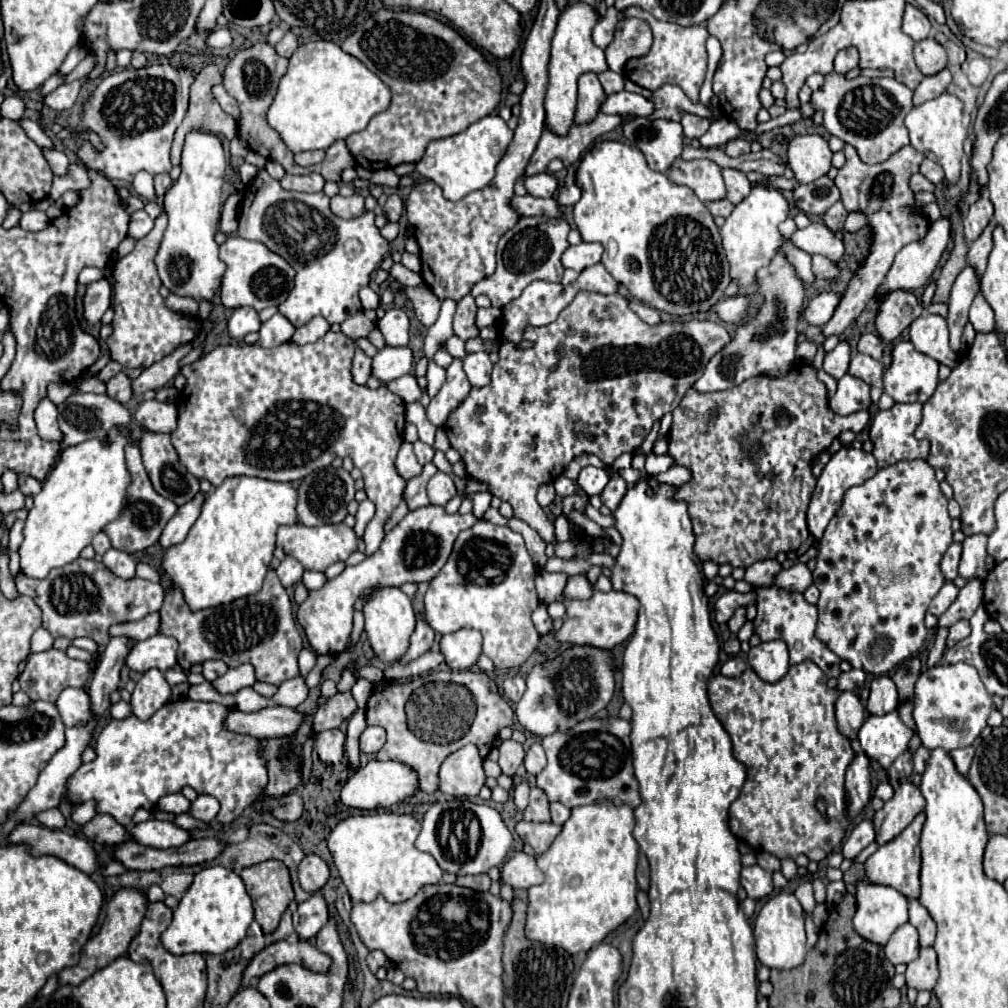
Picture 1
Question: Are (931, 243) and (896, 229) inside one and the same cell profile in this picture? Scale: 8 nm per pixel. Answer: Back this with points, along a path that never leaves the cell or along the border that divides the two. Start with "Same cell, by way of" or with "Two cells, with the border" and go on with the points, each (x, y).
Two cells, with the border (877, 294), (879, 285), (884, 283), (897, 253), (905, 245), (922, 239), (927, 234), (930, 222)

